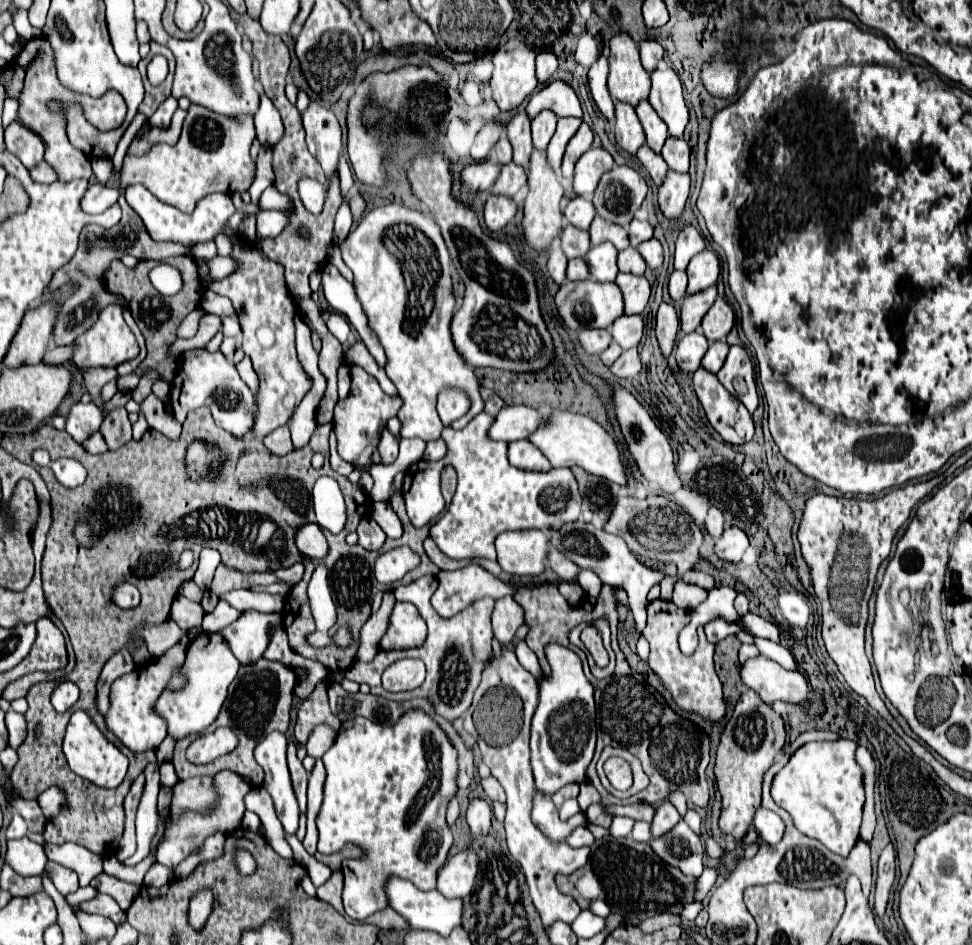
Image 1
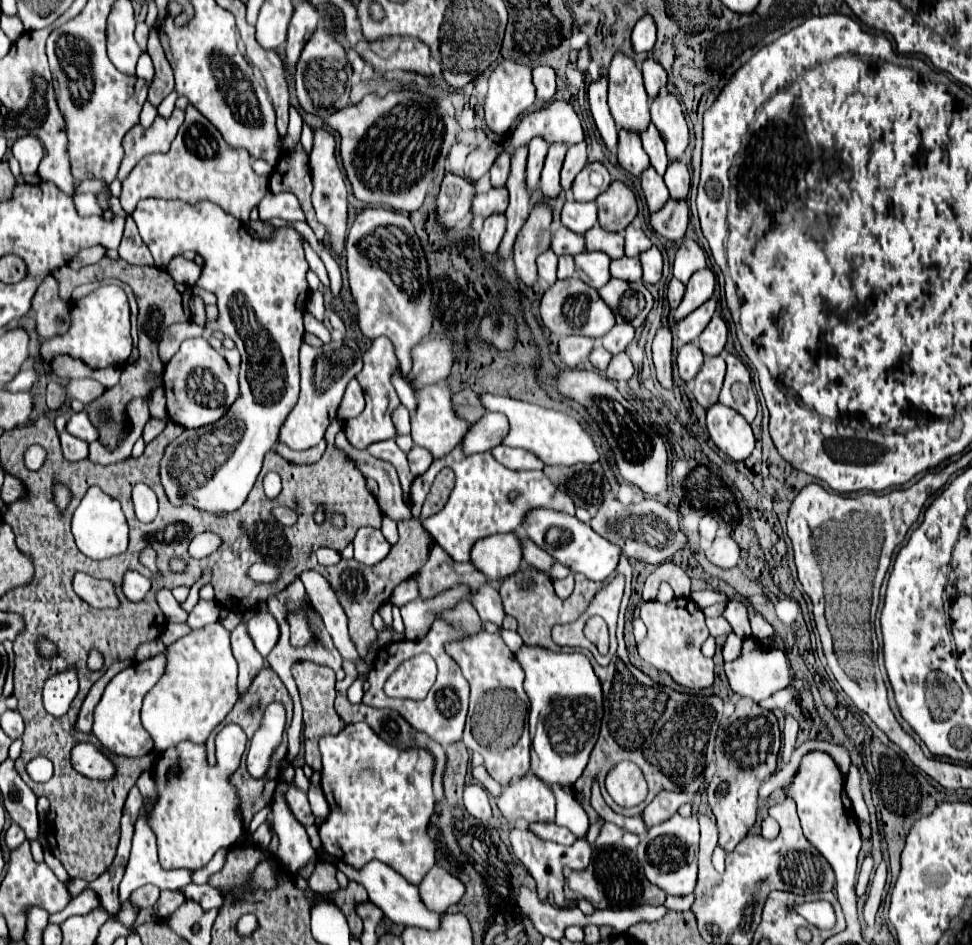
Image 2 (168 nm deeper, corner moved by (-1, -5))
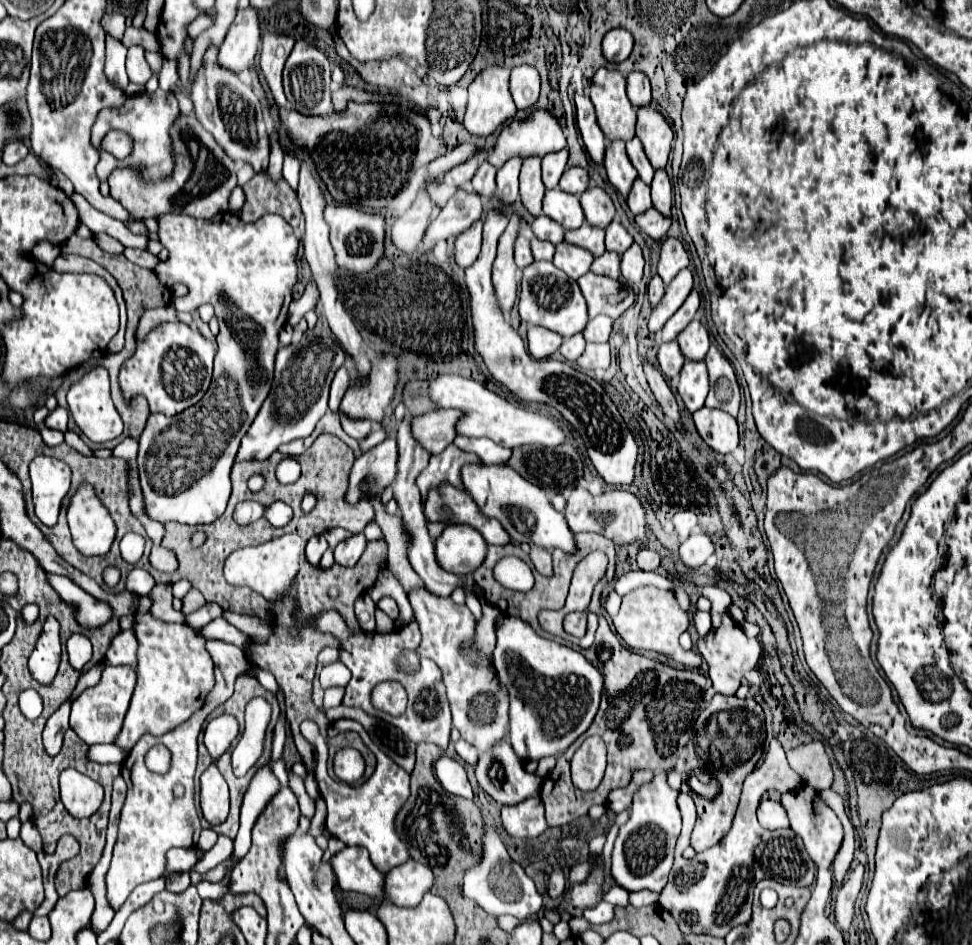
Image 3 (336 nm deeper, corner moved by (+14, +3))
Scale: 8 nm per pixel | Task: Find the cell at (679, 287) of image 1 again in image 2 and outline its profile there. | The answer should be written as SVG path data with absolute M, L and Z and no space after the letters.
M672 279L672 281L668 283L668 289L666 289L666 299L668 299L670 307L676 309L676 307L680 305L682 297L684 297L684 285L682 285L678 279Z

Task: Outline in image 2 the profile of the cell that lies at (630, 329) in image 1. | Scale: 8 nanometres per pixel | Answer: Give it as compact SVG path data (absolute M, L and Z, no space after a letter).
M620 323L620 325L614 325L614 329L610 329L606 337L602 337L602 343L612 355L616 355L624 351L632 339L634 339L634 327L628 323Z

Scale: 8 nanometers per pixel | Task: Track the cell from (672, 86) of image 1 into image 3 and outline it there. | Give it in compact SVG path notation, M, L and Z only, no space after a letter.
M639 107L637 111L637 137L643 141L645 153L655 169L667 165L671 151L673 129L655 107Z

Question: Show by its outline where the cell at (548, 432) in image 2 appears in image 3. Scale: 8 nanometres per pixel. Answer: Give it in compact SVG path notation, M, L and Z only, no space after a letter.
M441 375L431 381L429 387L431 399L441 407L455 407L465 413L465 417L457 425L457 433L465 437L487 437L503 447L515 449L521 445L537 445L537 447L559 447L567 441L563 429L549 417L523 409L517 403L509 403L507 399L499 397L497 393L483 387L479 381L459 377L459 375Z

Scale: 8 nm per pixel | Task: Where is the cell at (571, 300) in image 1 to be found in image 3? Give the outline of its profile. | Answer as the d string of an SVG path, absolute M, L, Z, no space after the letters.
M535 261L523 269L521 293L519 293L519 315L529 325L547 327L563 337L571 337L581 333L587 325L587 303L577 285L577 281L569 281L561 269L547 261Z

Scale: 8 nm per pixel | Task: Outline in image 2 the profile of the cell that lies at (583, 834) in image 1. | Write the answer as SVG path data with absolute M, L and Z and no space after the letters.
M530 823L528 829L532 829L532 833L536 833L536 837L544 841L554 841L562 845L572 845L576 841L576 835L570 829L564 829L556 823Z

